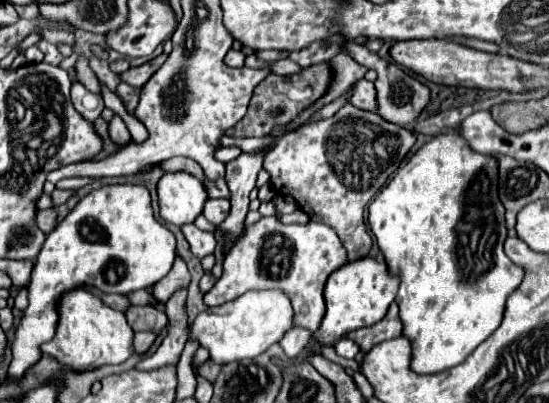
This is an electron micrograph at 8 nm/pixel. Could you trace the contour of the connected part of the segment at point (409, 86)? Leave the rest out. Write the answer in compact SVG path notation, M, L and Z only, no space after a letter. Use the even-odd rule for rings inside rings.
M350 41L348 45L348 51L354 59L358 59L362 65L370 67L370 69L376 69L378 71L378 79L376 79L376 99L378 99L378 115L394 125L408 125L412 123L420 111L426 107L426 103L430 101L430 89L426 85L422 85L418 79L414 79L412 75L408 75L402 67L398 67L398 63L394 61L388 61L388 59L382 59L380 55L368 51L366 45L358 45L354 41Z

